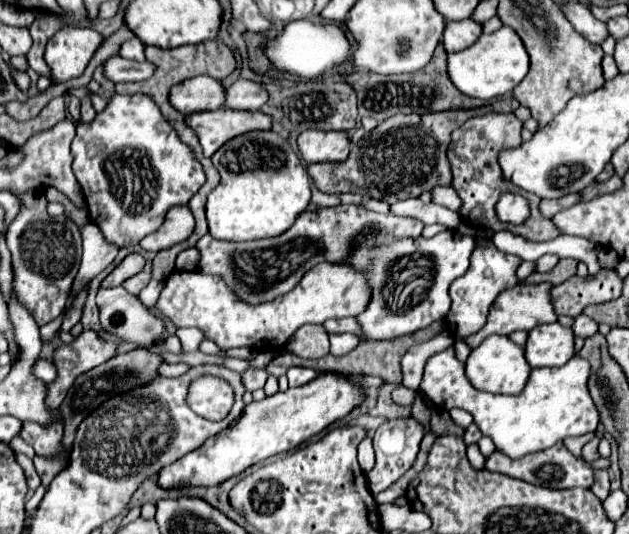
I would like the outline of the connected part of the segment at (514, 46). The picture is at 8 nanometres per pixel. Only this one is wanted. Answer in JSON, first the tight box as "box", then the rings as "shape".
{"box":[447,25,529,101],"shape":[[[503,25],[499,31],[491,35],[481,35],[471,47],[463,51],[449,53],[447,63],[449,63],[451,81],[455,83],[455,87],[465,95],[483,99],[483,101],[489,101],[513,91],[513,87],[517,87],[529,71],[529,55],[523,47],[523,41],[507,25]]]}

